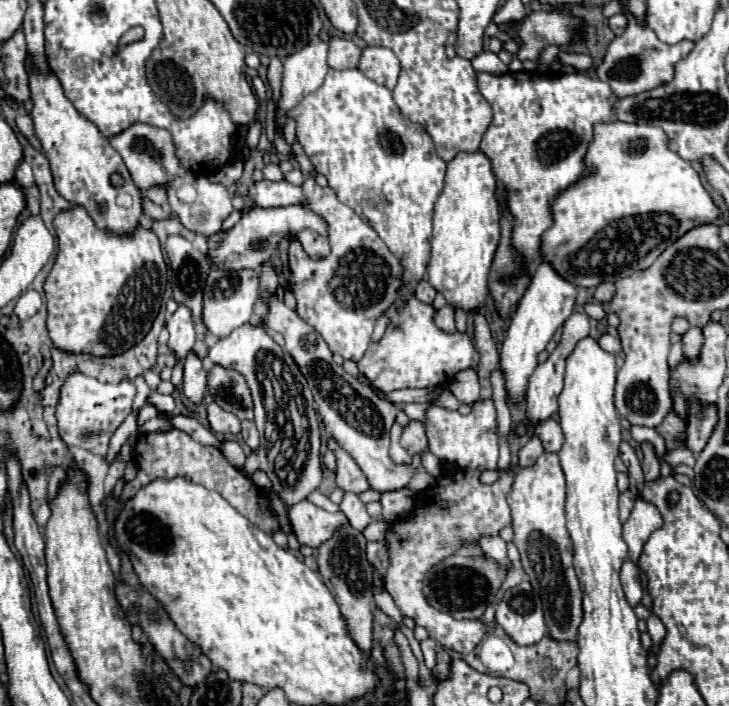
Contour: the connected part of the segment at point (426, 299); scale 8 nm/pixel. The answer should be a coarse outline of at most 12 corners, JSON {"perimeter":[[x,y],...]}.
{"perimeter":[[422,279],[416,287],[416,297],[422,303],[432,303],[436,289]]}

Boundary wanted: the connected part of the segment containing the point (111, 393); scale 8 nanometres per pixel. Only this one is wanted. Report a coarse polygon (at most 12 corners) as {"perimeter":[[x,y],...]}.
{"perimeter":[[64,379],[56,405],[66,445],[106,455],[130,415],[134,383]]}

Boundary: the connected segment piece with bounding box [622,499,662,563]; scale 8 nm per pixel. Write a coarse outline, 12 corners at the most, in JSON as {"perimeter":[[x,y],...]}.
{"perimeter":[[636,499],[622,529],[630,561],[638,563],[662,515],[652,503]]}

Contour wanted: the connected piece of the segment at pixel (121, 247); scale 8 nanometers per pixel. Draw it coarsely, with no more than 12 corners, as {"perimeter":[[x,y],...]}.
{"perimeter":[[54,219],[50,339],[124,353],[150,331],[168,265],[156,233]]}

